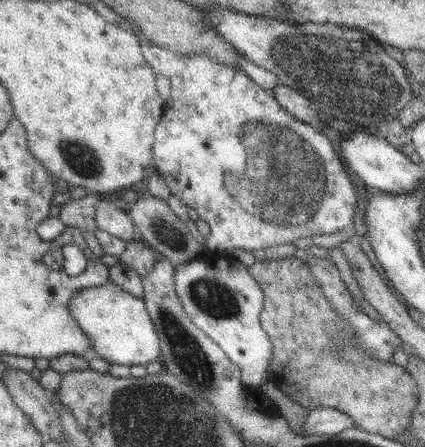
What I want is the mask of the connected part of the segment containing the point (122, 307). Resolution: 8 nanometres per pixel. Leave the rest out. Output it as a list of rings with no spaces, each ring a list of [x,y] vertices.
[[[110,281],[107,285],[100,287],[90,287],[80,291],[71,301],[72,316],[80,322],[82,329],[90,336],[97,353],[108,362],[120,365],[147,365],[151,361],[163,359],[163,347],[161,344],[161,335],[144,298],[138,298],[136,295],[126,291],[118,284]]]

